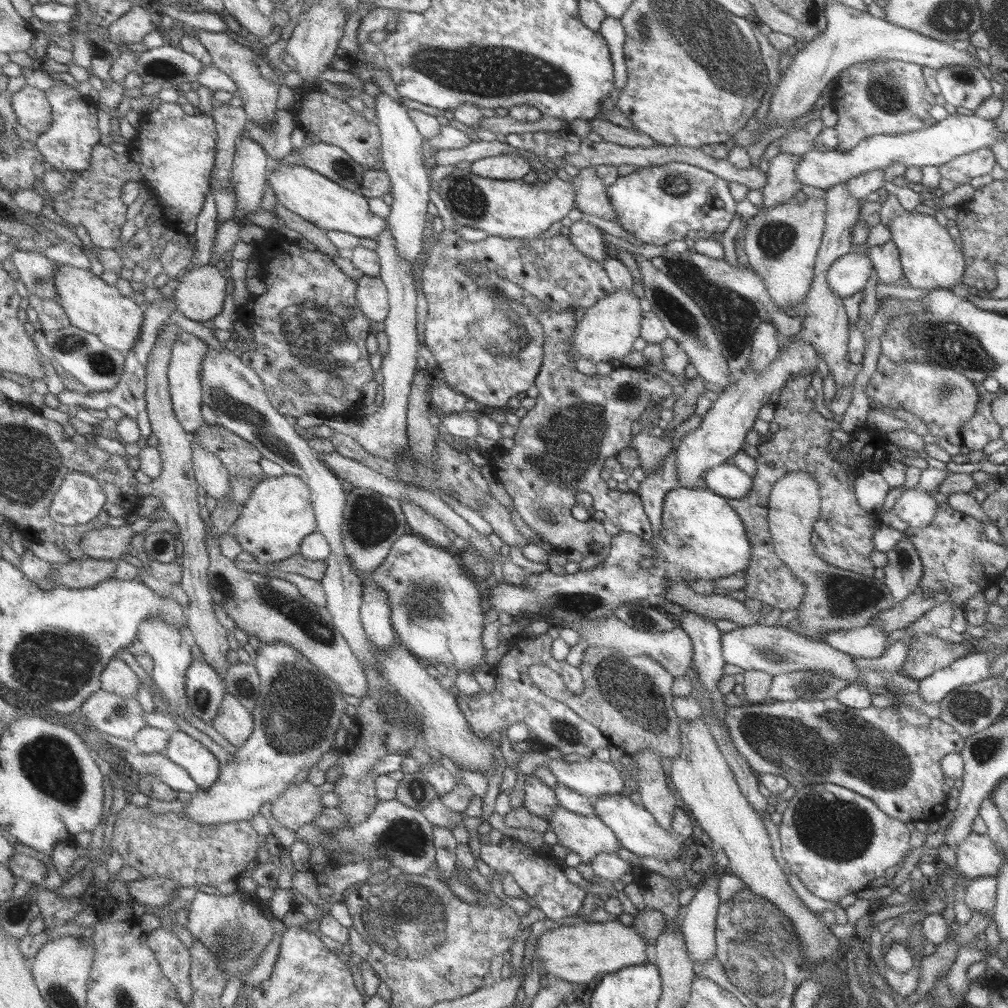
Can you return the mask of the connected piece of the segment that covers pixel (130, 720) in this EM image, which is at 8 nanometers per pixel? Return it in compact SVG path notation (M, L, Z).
M102 688L81 708L91 724L104 734L135 740L148 726L146 712L136 697L122 697Z

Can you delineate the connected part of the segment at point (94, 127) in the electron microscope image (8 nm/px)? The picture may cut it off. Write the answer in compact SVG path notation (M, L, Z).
M52 72L52 77L56 81L56 86L48 88L47 96L53 107L54 125L50 131L36 137L36 147L46 157L46 162L58 170L71 170L78 173L92 170L92 160L96 148L101 144L102 136L98 127L100 110L97 102L66 84L58 72Z

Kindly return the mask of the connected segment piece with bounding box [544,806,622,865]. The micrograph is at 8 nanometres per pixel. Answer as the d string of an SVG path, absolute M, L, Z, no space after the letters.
M557 806L549 818L544 818L558 837L558 844L580 856L590 865L602 853L617 853L622 848L616 835L595 814L582 816Z

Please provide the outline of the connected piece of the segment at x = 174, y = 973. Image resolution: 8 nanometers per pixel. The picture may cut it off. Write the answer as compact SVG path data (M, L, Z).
M163 927L152 931L150 942L164 972L177 986L183 1003L190 1004L194 1000L195 993L191 979L193 967L191 950L178 935Z

